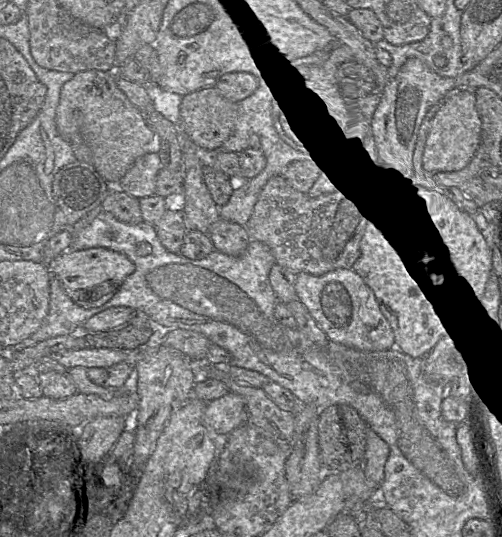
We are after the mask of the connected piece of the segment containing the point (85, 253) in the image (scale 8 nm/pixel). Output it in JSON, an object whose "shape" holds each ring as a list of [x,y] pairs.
{"shape":[[[103,248],[66,250],[47,265],[58,278],[67,295],[81,307],[96,308],[108,302],[135,270],[134,263],[124,254]]]}

